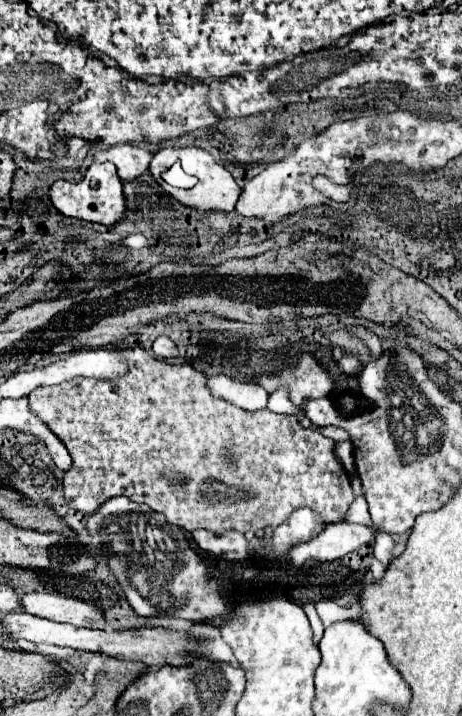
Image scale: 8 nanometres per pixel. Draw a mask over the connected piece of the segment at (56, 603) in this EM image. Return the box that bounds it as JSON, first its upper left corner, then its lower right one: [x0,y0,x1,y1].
[20,592,104,630]

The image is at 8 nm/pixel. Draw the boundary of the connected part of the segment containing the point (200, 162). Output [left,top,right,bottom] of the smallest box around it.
[150,146,240,212]

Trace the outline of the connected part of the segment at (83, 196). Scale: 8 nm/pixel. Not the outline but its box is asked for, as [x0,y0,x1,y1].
[50,162,126,226]

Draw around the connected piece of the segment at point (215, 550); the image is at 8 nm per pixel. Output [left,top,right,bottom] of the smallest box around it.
[192,528,246,560]

